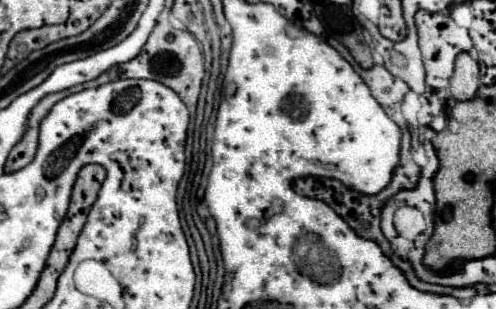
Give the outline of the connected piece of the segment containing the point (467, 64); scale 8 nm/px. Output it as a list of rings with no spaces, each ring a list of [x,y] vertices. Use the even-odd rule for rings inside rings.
[[[461,53],[455,61],[455,73],[451,77],[451,95],[455,101],[469,101],[475,97],[479,81],[479,63],[469,53]]]

